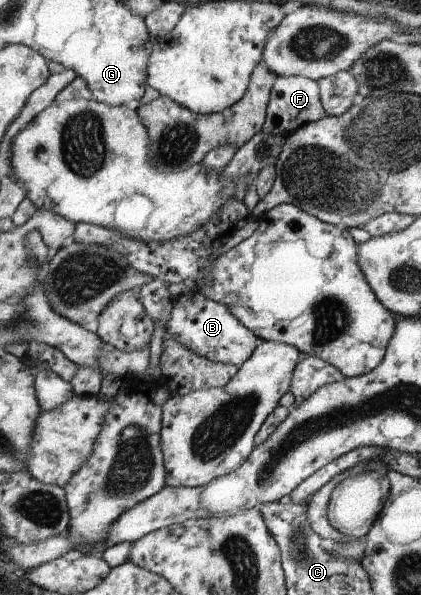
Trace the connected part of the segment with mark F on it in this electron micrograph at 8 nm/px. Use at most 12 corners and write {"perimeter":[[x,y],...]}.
{"perimeter":[[277,77],[266,134],[286,138],[327,116],[319,81]]}

